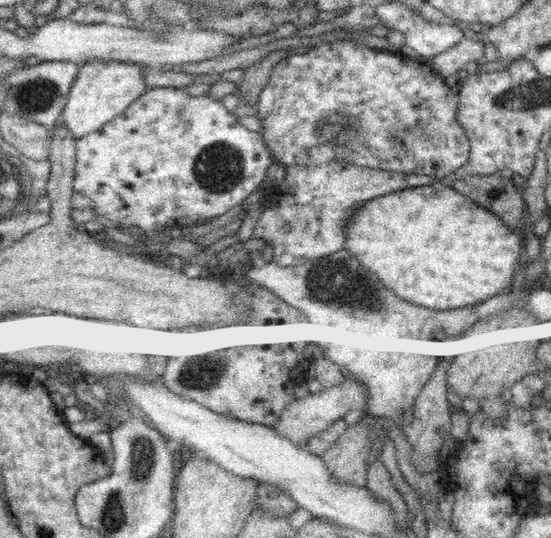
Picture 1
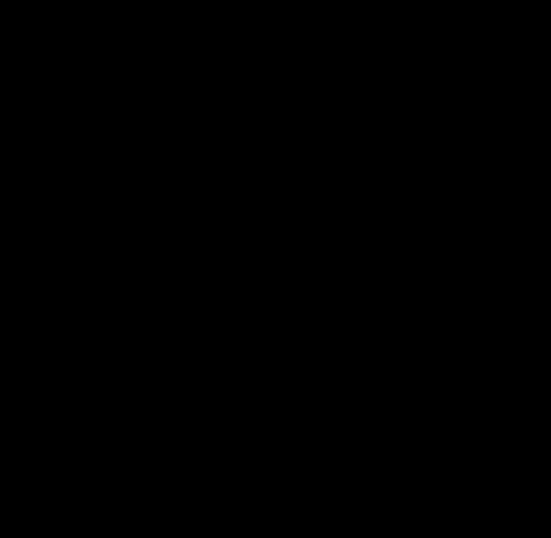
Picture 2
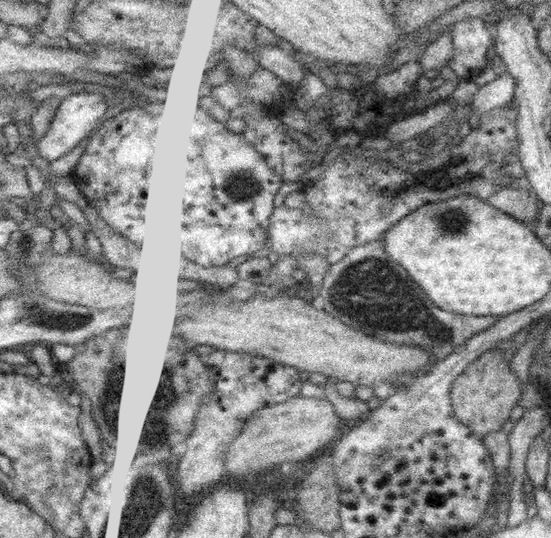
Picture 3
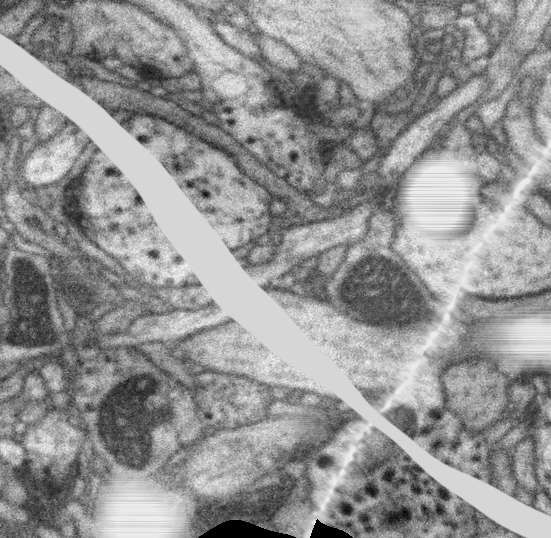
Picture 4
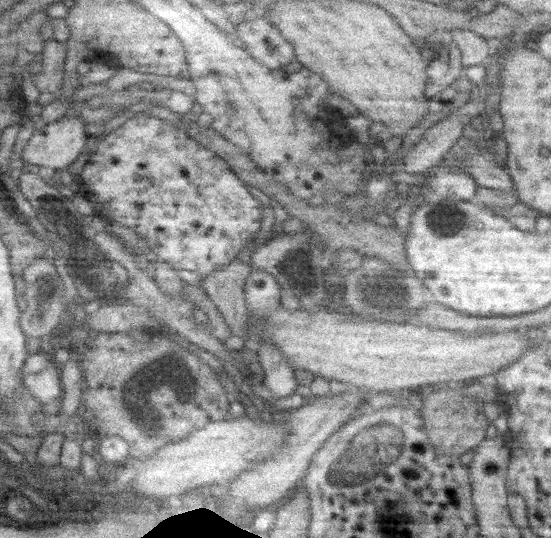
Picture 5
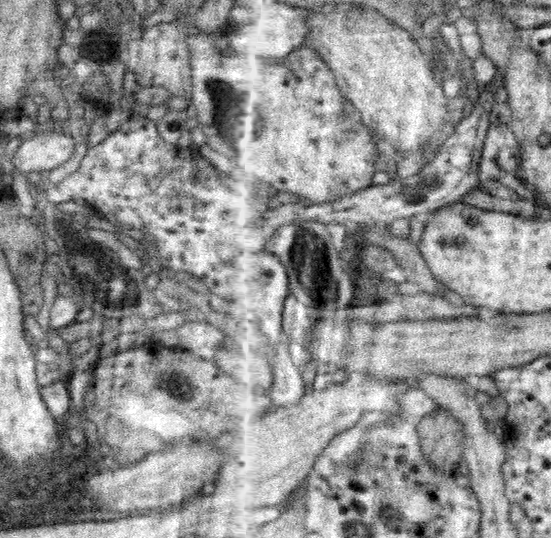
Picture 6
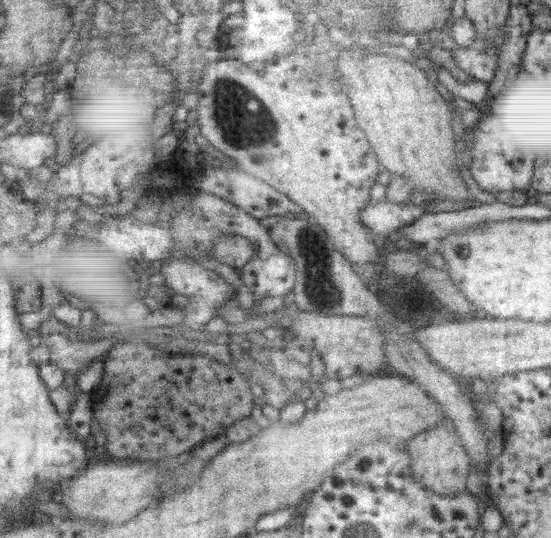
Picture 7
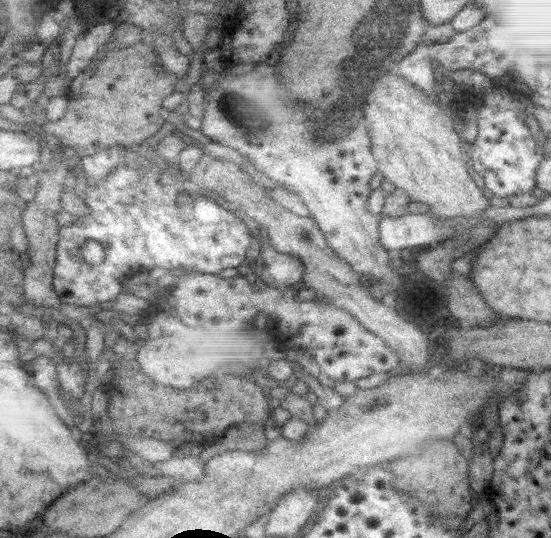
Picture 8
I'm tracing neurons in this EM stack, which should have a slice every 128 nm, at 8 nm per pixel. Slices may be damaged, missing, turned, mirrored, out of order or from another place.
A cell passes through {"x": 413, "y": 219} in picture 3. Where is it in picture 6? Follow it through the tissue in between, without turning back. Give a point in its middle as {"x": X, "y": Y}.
{"x": 495, "y": 260}

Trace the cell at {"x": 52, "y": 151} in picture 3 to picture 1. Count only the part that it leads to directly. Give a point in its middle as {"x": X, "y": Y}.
{"x": 102, "y": 90}

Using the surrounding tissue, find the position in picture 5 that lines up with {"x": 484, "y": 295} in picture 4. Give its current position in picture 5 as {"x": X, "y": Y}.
{"x": 473, "y": 311}

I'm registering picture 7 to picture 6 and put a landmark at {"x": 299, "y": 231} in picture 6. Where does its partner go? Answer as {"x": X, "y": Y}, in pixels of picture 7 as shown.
{"x": 299, "y": 237}

